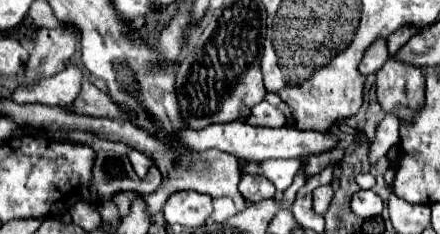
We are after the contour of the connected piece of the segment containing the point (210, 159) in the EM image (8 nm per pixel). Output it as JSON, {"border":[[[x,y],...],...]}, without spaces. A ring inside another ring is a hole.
{"border":[[[205,151],[205,153],[195,155],[195,159],[191,159],[189,155],[185,155],[185,157],[179,161],[177,167],[171,165],[173,157],[167,157],[167,155],[153,155],[153,153],[149,153],[149,157],[153,157],[153,161],[157,163],[157,169],[163,173],[165,181],[163,181],[163,185],[161,185],[155,193],[141,194],[136,191],[117,193],[117,195],[113,197],[113,201],[117,203],[117,207],[119,207],[119,211],[121,211],[121,217],[127,215],[129,205],[131,205],[131,199],[135,199],[135,197],[143,197],[143,199],[147,201],[149,213],[155,215],[155,213],[163,207],[163,203],[169,199],[171,193],[183,191],[183,189],[193,189],[193,191],[199,191],[199,193],[207,193],[207,195],[211,195],[211,197],[223,197],[223,195],[225,195],[225,197],[231,197],[231,199],[235,201],[235,207],[237,207],[239,211],[243,211],[243,209],[255,205],[255,203],[251,203],[249,199],[243,199],[243,195],[239,193],[239,189],[237,189],[239,179],[241,179],[239,163],[237,163],[237,159],[235,159],[233,155],[229,155],[229,153],[223,153],[223,151]],[[201,159],[203,159],[203,167],[201,167]]]}

